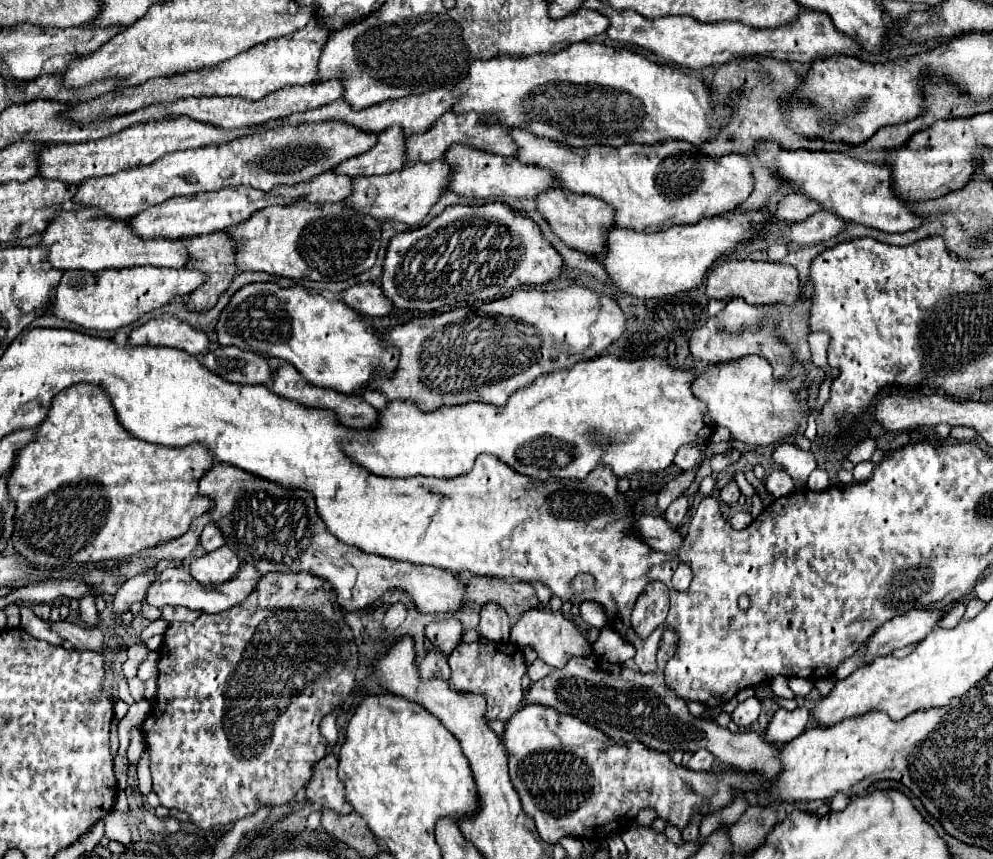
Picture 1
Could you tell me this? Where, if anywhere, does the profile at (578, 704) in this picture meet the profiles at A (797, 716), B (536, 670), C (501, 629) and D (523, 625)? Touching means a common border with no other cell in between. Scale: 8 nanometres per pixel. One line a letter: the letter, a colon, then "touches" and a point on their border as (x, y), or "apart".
A: touches (769, 741)
B: touches (543, 677)
C: apart
D: touches (569, 659)

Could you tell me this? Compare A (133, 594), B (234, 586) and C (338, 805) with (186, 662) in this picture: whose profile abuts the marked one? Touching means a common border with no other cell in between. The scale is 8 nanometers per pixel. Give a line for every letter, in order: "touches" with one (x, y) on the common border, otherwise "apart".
A: apart
B: touches (237, 603)
C: touches (311, 769)

